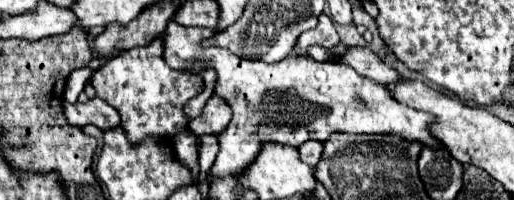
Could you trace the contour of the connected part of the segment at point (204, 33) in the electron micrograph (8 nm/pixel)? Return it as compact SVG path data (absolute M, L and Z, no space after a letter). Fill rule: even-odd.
M174 20L168 22L164 32L166 64L174 70L190 70L194 62L206 62L206 68L216 68L218 82L214 94L226 100L234 112L230 124L218 136L220 150L210 168L210 178L240 176L256 160L266 142L298 148L306 140L326 142L332 132L400 134L406 140L418 140L426 146L440 148L440 142L434 140L428 130L428 124L434 120L432 114L396 102L386 86L356 74L354 68L336 62L316 62L294 54L272 64L244 60L224 48L202 48L200 40L212 34L214 30L182 26Z

